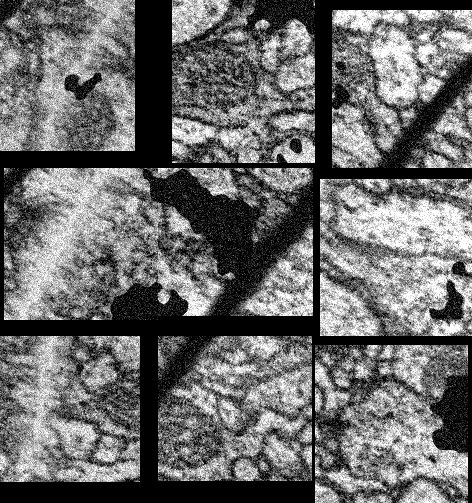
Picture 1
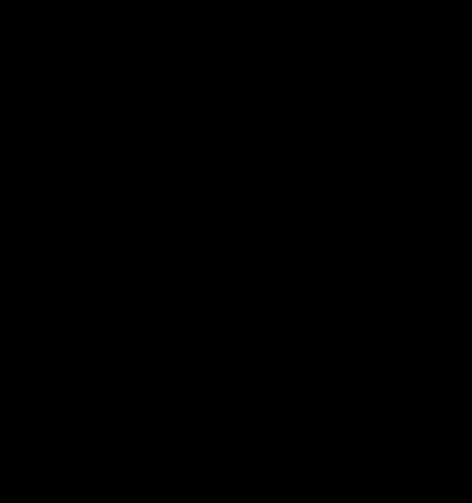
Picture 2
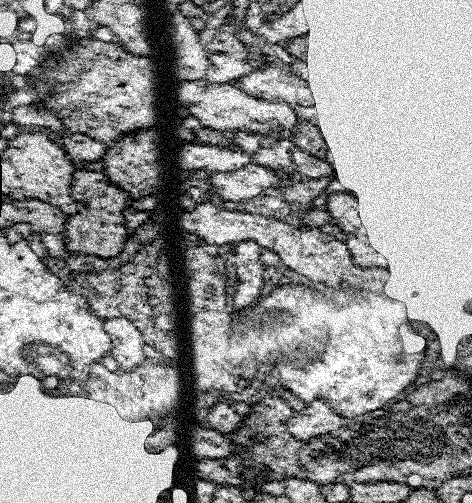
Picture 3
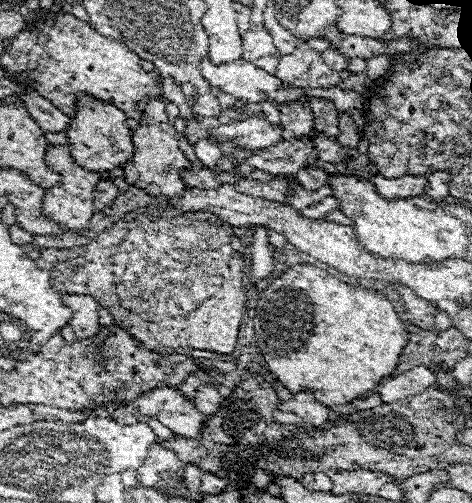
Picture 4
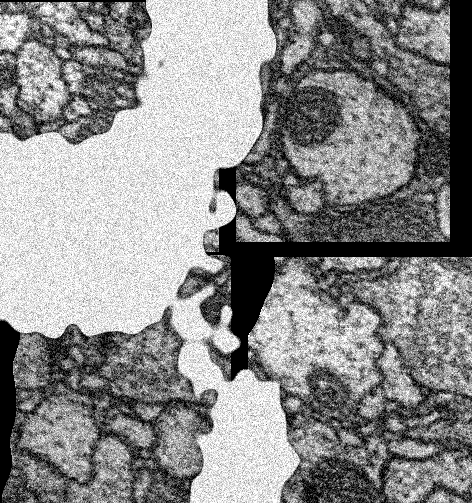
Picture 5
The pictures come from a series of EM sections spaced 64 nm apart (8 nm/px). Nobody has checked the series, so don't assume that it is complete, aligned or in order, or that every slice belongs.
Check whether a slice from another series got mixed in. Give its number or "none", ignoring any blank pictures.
none

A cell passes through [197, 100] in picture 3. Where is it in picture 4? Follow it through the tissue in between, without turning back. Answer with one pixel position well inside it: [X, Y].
[243, 80]

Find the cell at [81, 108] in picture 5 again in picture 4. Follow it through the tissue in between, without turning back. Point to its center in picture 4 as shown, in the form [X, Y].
[257, 42]

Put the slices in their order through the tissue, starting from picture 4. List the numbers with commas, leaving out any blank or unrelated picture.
4, 3, 1, 5

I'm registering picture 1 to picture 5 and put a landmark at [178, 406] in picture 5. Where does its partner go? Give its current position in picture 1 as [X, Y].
[426, 484]

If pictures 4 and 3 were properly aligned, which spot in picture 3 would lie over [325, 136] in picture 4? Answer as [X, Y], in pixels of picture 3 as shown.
[310, 152]

